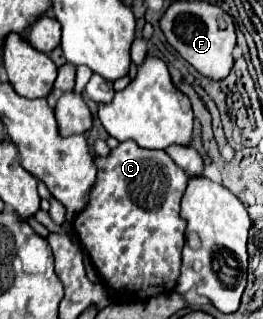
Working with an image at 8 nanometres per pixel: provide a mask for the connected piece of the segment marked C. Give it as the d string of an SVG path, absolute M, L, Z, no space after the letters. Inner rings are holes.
M134 141L120 143L108 157L96 157L96 167L96 185L92 187L86 209L74 219L74 229L98 275L120 301L142 301L158 293L174 291L180 275L180 255L186 229L180 217L180 201L186 191L188 175L164 151L148 151L138 147Z

